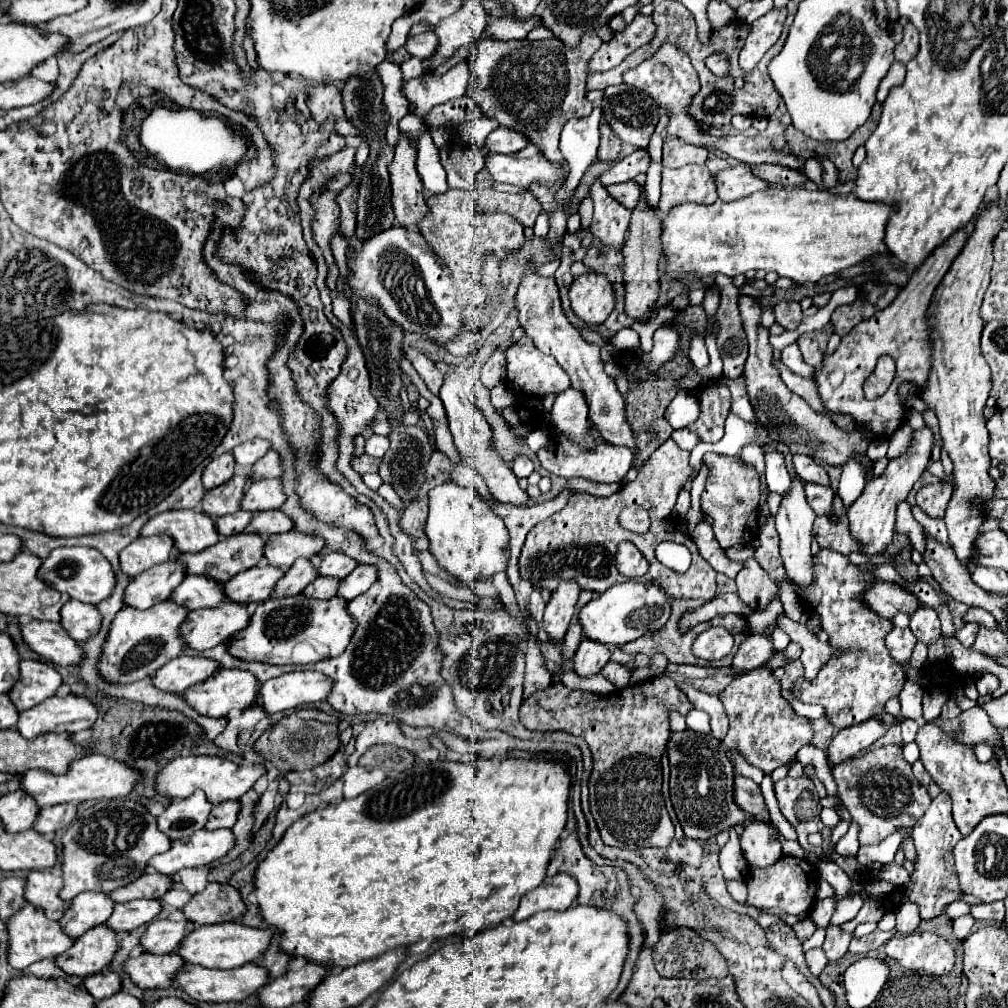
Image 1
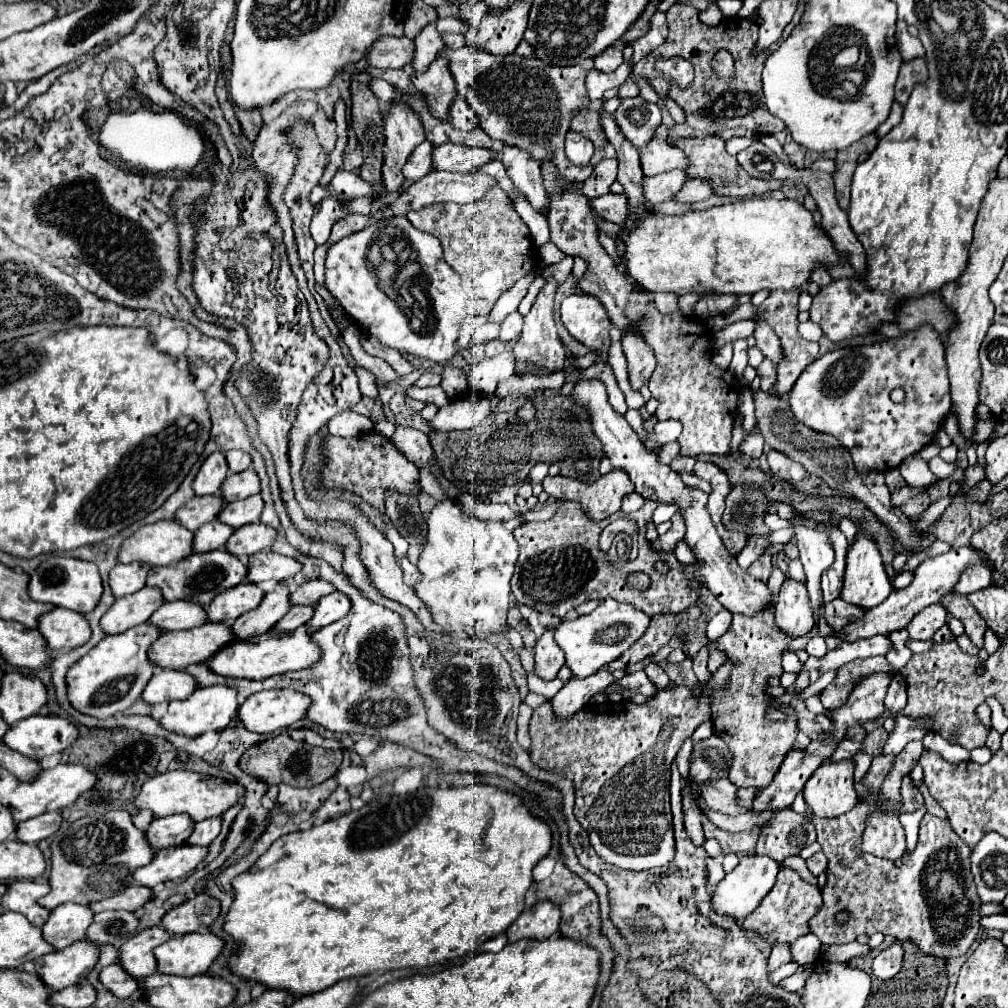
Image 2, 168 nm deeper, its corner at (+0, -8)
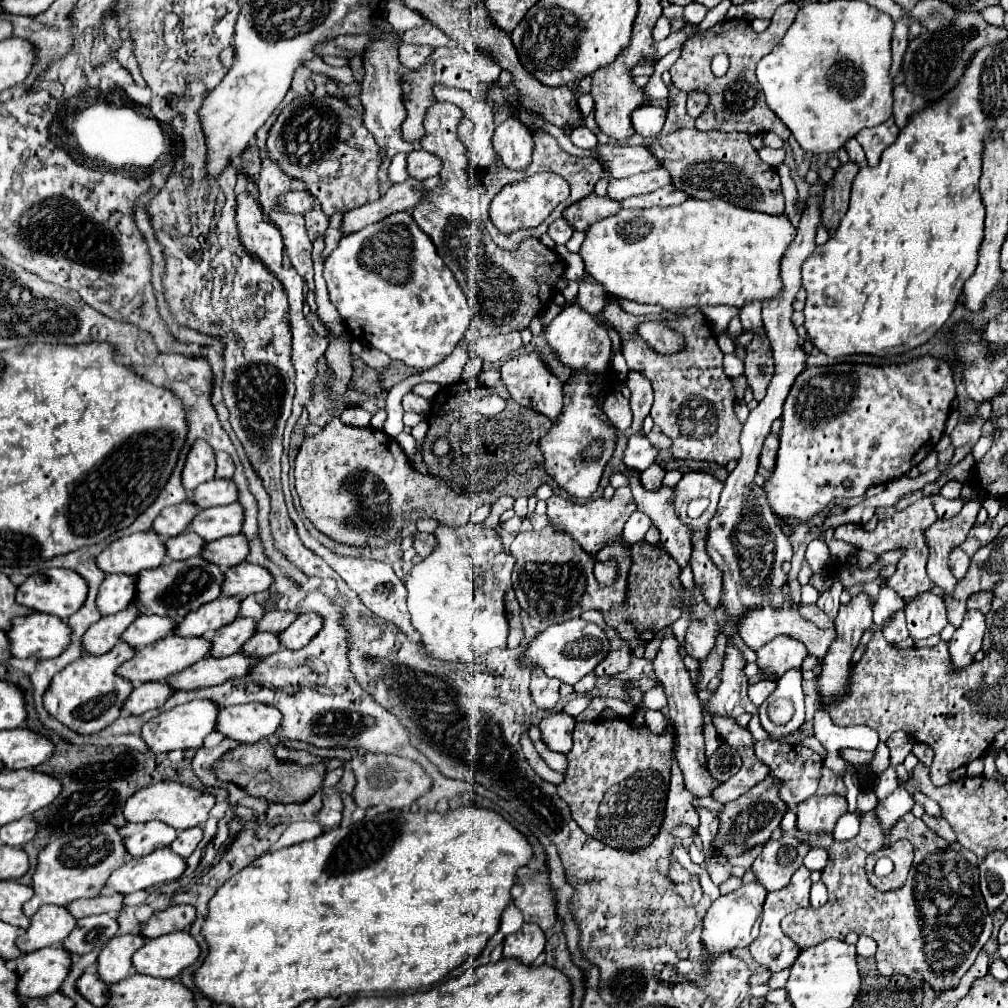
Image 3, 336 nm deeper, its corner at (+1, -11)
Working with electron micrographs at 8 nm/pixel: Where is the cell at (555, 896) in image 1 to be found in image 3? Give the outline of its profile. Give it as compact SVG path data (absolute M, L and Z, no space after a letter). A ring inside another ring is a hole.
M526 922L518 932L506 936L504 940L504 956L506 958L518 958L524 964L532 964L538 954L546 946L546 936L542 928L534 922Z

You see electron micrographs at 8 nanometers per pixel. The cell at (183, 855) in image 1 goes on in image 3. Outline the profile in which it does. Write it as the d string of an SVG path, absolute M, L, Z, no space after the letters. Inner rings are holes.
M160 848L148 856L130 858L122 868L114 870L108 888L120 894L132 894L156 884L178 880L186 870L186 860L170 848Z

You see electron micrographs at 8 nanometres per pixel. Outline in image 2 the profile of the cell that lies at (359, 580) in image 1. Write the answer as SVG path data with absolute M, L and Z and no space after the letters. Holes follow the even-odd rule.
M333 591L315 605L313 617L305 623L305 627L309 631L317 631L317 629L321 629L321 627L325 627L329 623L335 623L335 621L339 621L341 617L347 615L349 607L351 607L351 601L343 593Z

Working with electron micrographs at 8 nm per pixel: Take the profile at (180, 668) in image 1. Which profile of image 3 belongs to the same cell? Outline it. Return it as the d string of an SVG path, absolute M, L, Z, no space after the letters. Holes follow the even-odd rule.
M158 682L158 684L136 684L136 688L130 694L130 698L126 700L124 708L130 714L144 714L146 710L164 706L164 702L172 696L172 692L174 690L166 682Z

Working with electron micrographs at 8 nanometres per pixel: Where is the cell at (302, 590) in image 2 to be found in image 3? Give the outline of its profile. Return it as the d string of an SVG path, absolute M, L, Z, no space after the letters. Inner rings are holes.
M270 610L262 616L262 620L258 622L258 630L270 630L270 632L282 632L284 628L288 628L294 620L298 618L298 612L290 612L290 610Z

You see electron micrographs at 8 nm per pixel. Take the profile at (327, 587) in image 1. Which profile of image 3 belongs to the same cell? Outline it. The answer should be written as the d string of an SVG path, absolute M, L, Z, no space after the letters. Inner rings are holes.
M256 632L244 646L242 650L250 656L258 656L258 658L266 658L270 654L274 654L280 648L278 642L278 632Z

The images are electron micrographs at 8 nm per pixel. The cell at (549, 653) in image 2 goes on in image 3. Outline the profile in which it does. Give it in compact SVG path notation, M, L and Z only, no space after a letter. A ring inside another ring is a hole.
M542 668L532 670L530 692L532 692L532 700L538 704L538 708L554 708L558 702L558 688L560 688L558 678L546 676L542 672Z

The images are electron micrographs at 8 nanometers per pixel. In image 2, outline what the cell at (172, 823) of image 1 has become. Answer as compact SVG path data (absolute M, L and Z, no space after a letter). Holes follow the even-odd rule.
M185 813L163 817L163 819L153 819L151 825L147 827L147 841L155 849L183 845L187 841L187 837L191 835L193 827L195 827L195 823Z

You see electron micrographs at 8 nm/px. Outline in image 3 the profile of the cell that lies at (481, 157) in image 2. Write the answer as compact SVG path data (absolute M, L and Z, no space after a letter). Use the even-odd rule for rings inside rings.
M414 150L408 154L408 172L412 178L426 180L430 176L438 176L440 170L442 170L442 158L426 150Z

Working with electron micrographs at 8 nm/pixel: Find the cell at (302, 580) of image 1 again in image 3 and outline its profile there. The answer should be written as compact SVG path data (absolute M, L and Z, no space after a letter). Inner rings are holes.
M240 616L232 624L222 626L210 636L210 642L214 644L210 656L230 656L234 652L240 652L246 640L256 634L256 626L258 626L258 618L244 618L244 616Z

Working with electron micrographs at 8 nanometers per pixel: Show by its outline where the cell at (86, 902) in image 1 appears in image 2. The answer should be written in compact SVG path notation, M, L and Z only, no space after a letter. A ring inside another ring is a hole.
M67 903L51 909L47 923L41 927L43 939L55 949L65 949L73 941L85 939L85 931L91 925L93 913L85 905Z

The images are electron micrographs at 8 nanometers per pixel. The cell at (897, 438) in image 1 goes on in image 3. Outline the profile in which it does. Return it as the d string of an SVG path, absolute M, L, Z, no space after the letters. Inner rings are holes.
M982 436L980 440L978 440L978 444L974 446L974 450L972 450L972 456L974 456L974 460L976 462L980 462L982 460L982 456L990 450L990 446L992 446L992 436Z

